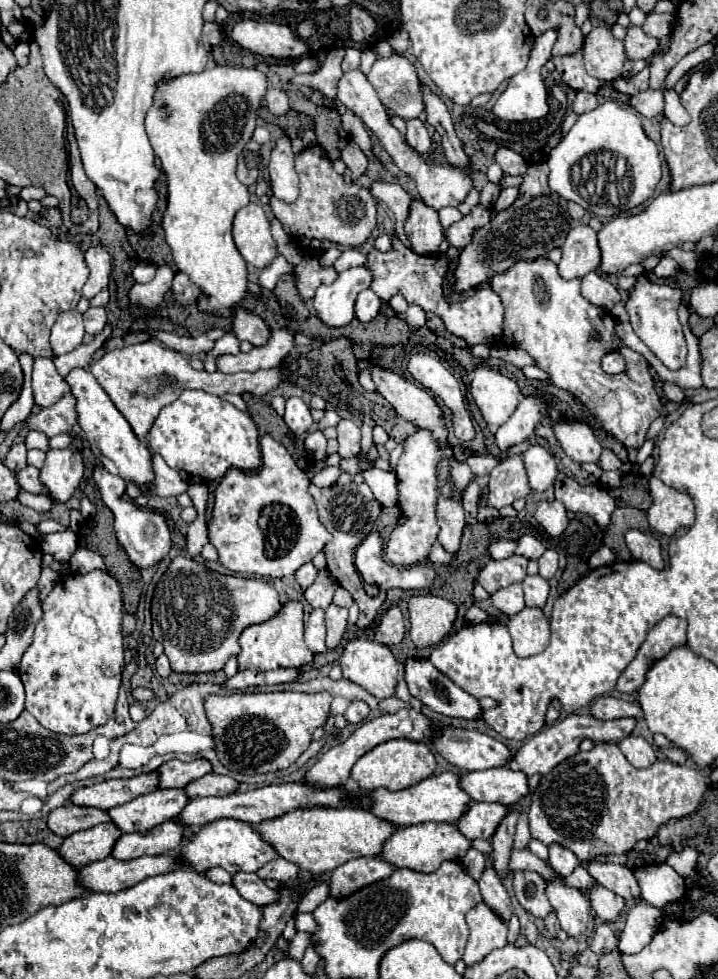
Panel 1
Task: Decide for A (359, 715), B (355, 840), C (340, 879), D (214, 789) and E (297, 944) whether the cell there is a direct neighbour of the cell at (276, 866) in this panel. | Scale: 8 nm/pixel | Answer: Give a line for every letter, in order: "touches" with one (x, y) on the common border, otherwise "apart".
A: apart
B: touches (291, 861)
C: apart
D: apart
E: apart

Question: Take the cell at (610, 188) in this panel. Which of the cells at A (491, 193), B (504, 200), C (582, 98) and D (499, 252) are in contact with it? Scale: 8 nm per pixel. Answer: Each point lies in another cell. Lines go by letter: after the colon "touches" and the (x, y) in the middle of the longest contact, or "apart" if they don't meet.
A: apart
B: apart
C: touches (590, 110)
D: touches (548, 184)

